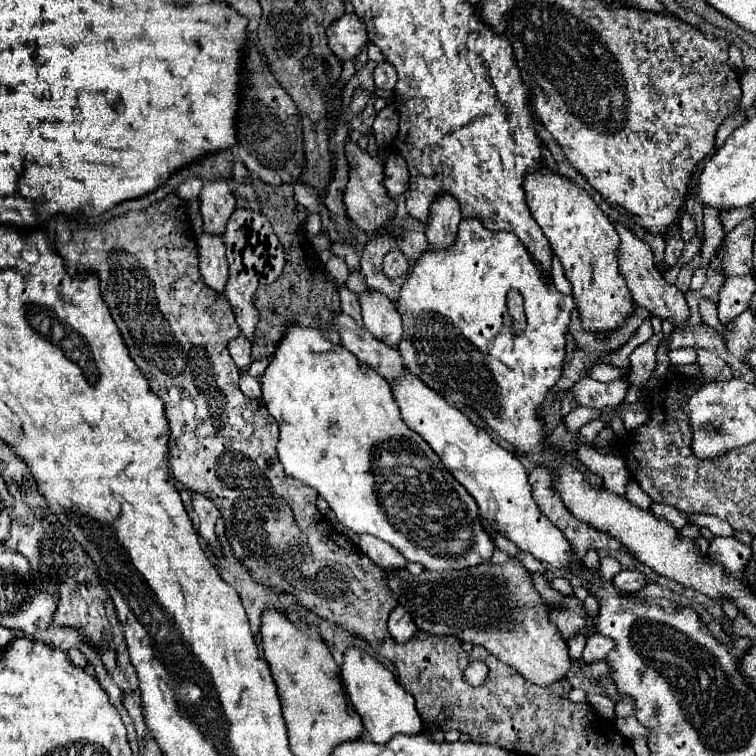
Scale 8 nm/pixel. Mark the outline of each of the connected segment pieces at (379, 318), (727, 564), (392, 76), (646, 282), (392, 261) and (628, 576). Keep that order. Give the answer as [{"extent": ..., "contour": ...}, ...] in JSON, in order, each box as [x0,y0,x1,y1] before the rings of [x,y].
[{"extent":[357,289,403,347],"contour":[[[371,289],[359,293],[357,299],[361,305],[361,317],[365,329],[371,331],[377,339],[389,343],[391,347],[397,347],[403,335],[403,325],[393,301],[385,293]]]},{"extent":[707,537,751,575],"contour":[[[715,537],[713,541],[709,541],[707,557],[713,563],[719,563],[721,567],[725,567],[727,573],[735,575],[743,571],[745,563],[751,557],[751,549],[749,545],[743,545],[733,537]]]},{"extent":[373,63,397,91],"contour":[[[377,63],[375,71],[373,71],[373,79],[375,79],[375,87],[383,89],[383,91],[393,91],[395,83],[397,83],[397,71],[395,67],[391,67],[391,63]]]},{"extent":[615,221,689,323],"contour":[[[615,221],[615,231],[619,235],[619,269],[623,271],[623,279],[627,279],[627,287],[631,287],[631,295],[633,295],[633,301],[645,309],[649,309],[651,315],[659,315],[663,319],[671,317],[673,323],[685,323],[685,319],[689,317],[689,307],[685,303],[685,297],[683,293],[675,287],[675,285],[669,285],[661,273],[657,271],[655,267],[655,261],[653,261],[653,251],[651,247],[639,239],[625,223],[619,223]]]},{"extent":[383,247,409,279],"contour":[[[397,247],[391,249],[383,259],[383,273],[389,279],[397,279],[397,277],[403,277],[407,271],[409,271],[409,263],[407,263],[405,255]]]},{"extent":[611,571,645,593],"contour":[[[619,571],[611,583],[621,593],[635,593],[645,585],[645,575],[637,571]]]}]

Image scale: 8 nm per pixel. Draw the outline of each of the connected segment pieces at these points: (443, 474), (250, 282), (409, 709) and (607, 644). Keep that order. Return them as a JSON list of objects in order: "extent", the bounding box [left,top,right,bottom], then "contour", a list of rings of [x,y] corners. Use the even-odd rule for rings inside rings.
[{"extent":[261,323,495,571],"contour":[[[289,323],[287,325],[287,335],[283,335],[283,339],[275,347],[275,353],[271,355],[269,367],[267,367],[267,371],[265,371],[263,379],[261,379],[261,387],[263,387],[263,403],[267,405],[269,413],[279,423],[281,435],[279,435],[279,443],[277,443],[277,453],[279,453],[279,459],[283,463],[283,469],[287,471],[289,477],[293,477],[293,479],[297,479],[297,481],[313,487],[329,503],[329,507],[335,511],[337,521],[341,525],[353,529],[355,533],[371,533],[371,535],[387,541],[387,543],[391,543],[409,561],[417,561],[417,563],[421,563],[429,571],[467,569],[467,567],[475,567],[475,565],[481,565],[481,563],[485,563],[485,561],[491,559],[491,553],[493,553],[495,545],[493,545],[491,537],[483,531],[483,527],[479,523],[479,509],[477,509],[475,499],[447,471],[447,467],[443,467],[439,455],[435,455],[435,451],[431,451],[429,443],[421,435],[417,435],[415,431],[411,431],[407,427],[407,423],[403,423],[403,417],[399,413],[399,407],[393,401],[389,383],[379,373],[371,371],[371,367],[359,363],[359,359],[355,359],[355,355],[351,355],[351,351],[347,351],[345,347],[335,345],[329,339],[325,339],[319,329],[303,327],[299,323]]]},{"extent":[225,207,285,341],"contour":[[[237,207],[231,219],[227,221],[225,247],[227,247],[227,261],[229,261],[229,279],[225,287],[225,297],[231,303],[239,329],[251,341],[255,335],[255,327],[257,327],[257,309],[253,305],[253,295],[259,289],[259,285],[269,285],[281,275],[283,265],[285,265],[283,245],[273,233],[271,223],[263,217],[261,211]]]},{"extent":[341,647,423,743],"contour":[[[347,647],[347,651],[343,653],[341,679],[353,707],[363,719],[365,731],[371,735],[371,741],[387,743],[397,733],[413,735],[421,731],[423,721],[415,709],[413,697],[397,683],[397,679],[387,667],[383,667],[377,659],[373,659],[359,647]]]},{"extent":[583,633,615,663],"contour":[[[593,633],[587,637],[587,645],[583,649],[583,659],[589,663],[589,661],[599,661],[599,659],[605,659],[607,653],[615,647],[613,639],[605,637],[605,635],[599,635],[599,633]]]}]

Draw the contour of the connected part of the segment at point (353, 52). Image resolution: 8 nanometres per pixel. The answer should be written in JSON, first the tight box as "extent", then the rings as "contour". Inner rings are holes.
{"extent":[327,13,367,61],"contour":[[[345,13],[327,29],[329,47],[341,61],[357,59],[359,51],[367,43],[367,31],[363,21],[355,13]]]}

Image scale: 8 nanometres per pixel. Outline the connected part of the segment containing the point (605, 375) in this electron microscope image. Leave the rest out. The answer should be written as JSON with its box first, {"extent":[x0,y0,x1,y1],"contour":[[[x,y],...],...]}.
{"extent":[585,363,621,383],"contour":[[[605,363],[589,367],[589,369],[585,369],[585,373],[587,373],[591,379],[597,379],[597,381],[609,381],[609,383],[621,377],[621,371],[619,371],[619,369],[611,367],[611,365],[605,365]]]}

